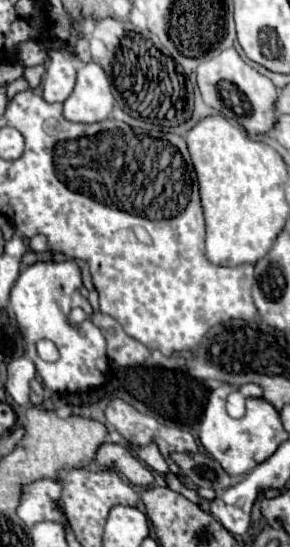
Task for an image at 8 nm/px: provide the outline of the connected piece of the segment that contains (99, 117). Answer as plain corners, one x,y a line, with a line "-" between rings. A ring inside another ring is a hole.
89,62
77,70
77,84
63,104
63,116
77,124
95,124
107,120
115,104
111,82
103,68

